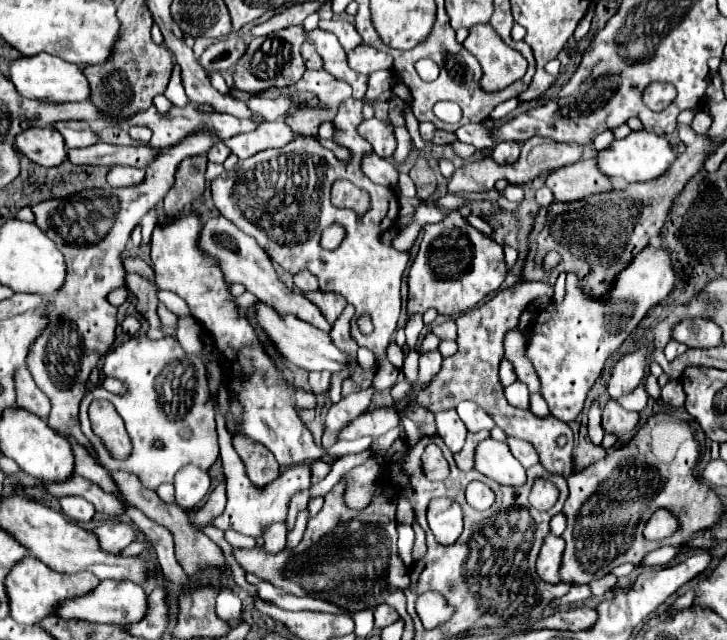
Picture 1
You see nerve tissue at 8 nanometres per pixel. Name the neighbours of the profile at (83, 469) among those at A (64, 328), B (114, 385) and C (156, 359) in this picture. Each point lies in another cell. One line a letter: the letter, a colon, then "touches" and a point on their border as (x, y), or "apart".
A: touches (83, 448)
B: apart
C: touches (102, 467)

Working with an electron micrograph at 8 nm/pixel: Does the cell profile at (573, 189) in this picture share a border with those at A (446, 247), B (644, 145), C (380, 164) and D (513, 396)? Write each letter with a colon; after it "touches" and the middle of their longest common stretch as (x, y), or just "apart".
A: apart
B: touches (601, 170)
C: apart
D: apart

